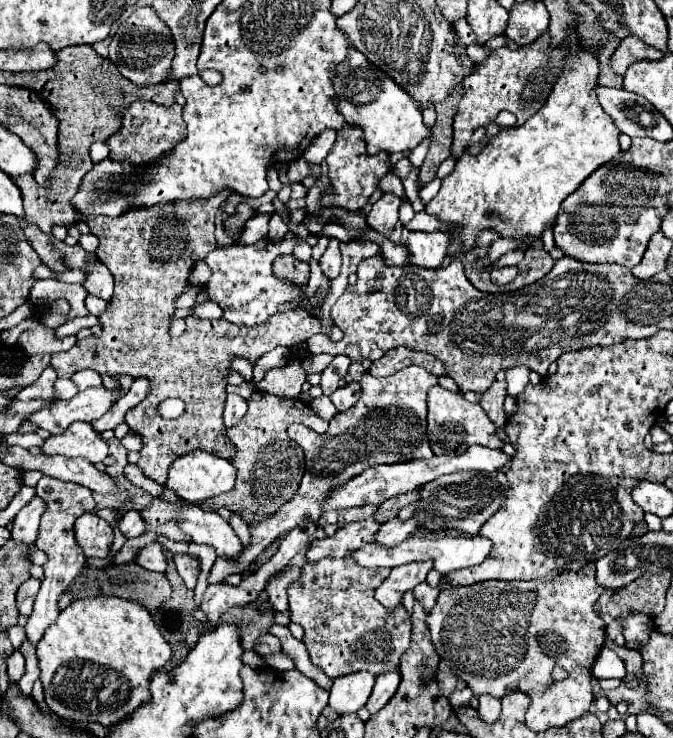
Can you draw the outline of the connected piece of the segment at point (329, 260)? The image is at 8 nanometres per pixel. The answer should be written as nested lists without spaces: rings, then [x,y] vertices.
[[[330,240],[324,256],[320,258],[320,268],[322,268],[324,276],[328,276],[330,280],[334,280],[340,274],[342,258],[340,258],[340,248],[338,246],[340,246],[338,240]]]

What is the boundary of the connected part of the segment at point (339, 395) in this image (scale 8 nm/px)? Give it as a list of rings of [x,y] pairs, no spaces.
[[[350,382],[350,384],[342,386],[342,388],[338,388],[330,396],[330,400],[332,400],[332,404],[336,406],[338,412],[344,412],[344,410],[352,408],[358,402],[358,398],[360,398],[360,384],[358,382]]]

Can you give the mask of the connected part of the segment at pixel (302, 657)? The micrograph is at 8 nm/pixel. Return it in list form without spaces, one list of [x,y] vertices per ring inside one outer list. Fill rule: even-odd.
[[[272,624],[272,626],[270,626],[270,634],[274,634],[274,636],[282,642],[282,650],[294,658],[296,668],[298,668],[302,674],[306,674],[308,678],[316,680],[324,690],[330,690],[330,688],[332,688],[332,680],[330,680],[320,668],[314,668],[314,666],[310,664],[310,658],[308,658],[306,646],[290,634],[288,626]]]

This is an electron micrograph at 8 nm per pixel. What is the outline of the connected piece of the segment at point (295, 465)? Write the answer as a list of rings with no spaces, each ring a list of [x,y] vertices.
[[[256,392],[248,400],[246,416],[240,420],[238,426],[228,430],[228,438],[236,446],[236,454],[230,460],[232,466],[238,468],[234,490],[194,504],[202,506],[202,510],[218,510],[226,506],[230,512],[238,514],[246,524],[260,522],[260,518],[276,514],[276,510],[296,494],[300,478],[304,474],[302,448],[286,434],[292,422],[302,422],[318,434],[328,430],[328,422],[318,418],[308,404],[300,400],[284,400],[266,392]]]

